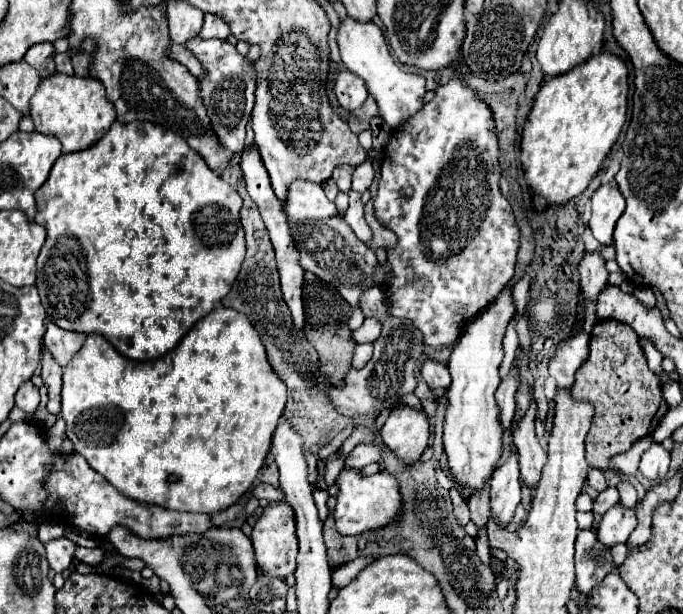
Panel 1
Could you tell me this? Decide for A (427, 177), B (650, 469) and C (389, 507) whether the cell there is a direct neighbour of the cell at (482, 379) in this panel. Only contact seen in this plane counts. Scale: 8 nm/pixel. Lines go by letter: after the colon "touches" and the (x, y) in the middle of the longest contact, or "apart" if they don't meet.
A: touches (480, 311)
B: apart
C: apart

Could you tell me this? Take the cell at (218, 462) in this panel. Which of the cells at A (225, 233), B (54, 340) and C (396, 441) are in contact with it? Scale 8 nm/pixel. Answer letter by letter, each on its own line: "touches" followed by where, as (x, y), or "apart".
A: touches (168, 351)
B: touches (76, 352)
C: apart

